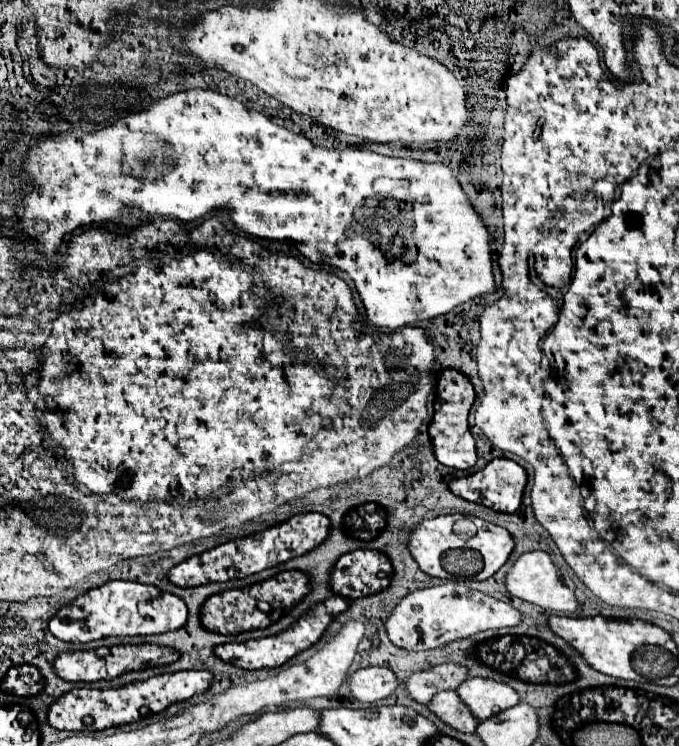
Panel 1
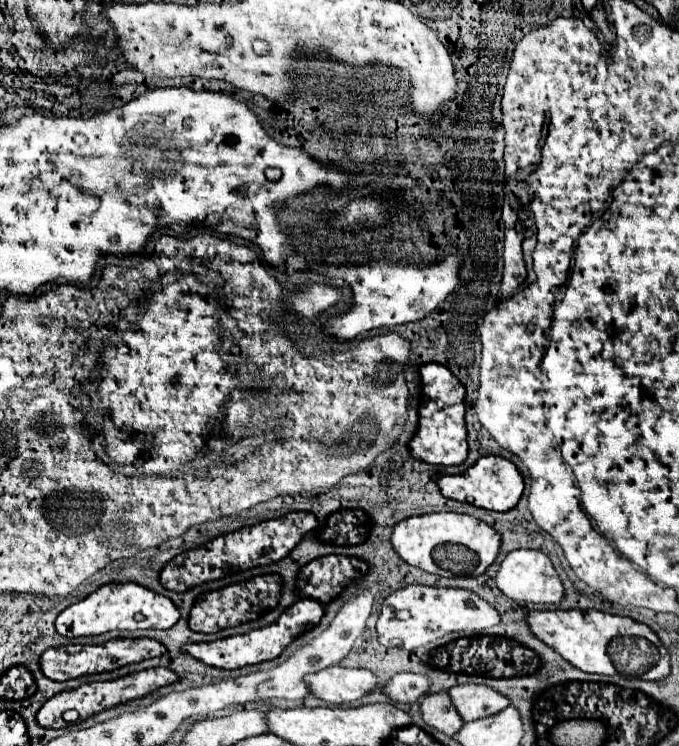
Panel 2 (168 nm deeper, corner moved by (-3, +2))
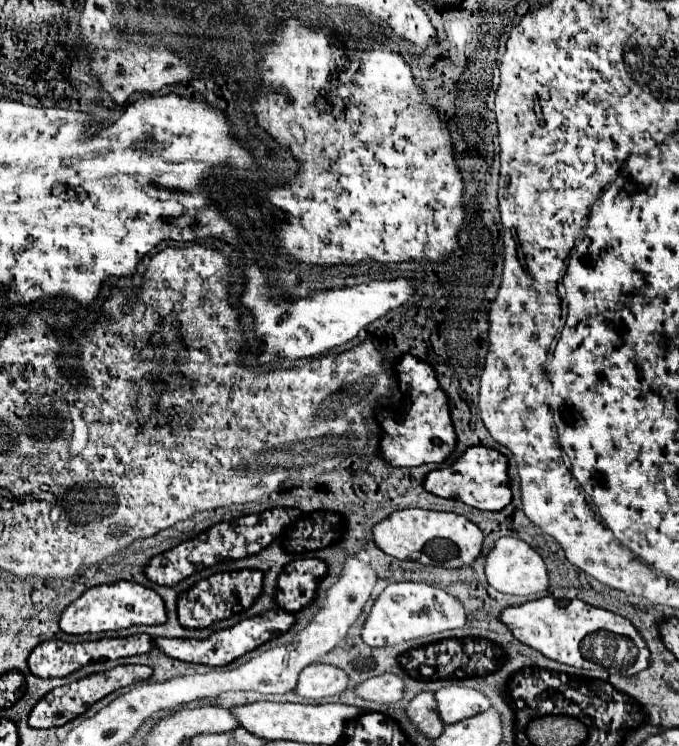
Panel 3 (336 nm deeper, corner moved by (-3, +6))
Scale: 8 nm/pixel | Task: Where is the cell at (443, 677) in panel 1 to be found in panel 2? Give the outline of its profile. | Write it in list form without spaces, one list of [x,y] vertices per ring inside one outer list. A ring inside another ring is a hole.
[[[398,673],[382,689],[390,699],[400,703],[416,703],[430,689],[430,679],[422,673]]]

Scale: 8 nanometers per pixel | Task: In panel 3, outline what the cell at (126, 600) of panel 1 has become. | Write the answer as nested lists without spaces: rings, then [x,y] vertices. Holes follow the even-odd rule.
[[[116,581],[110,585],[98,585],[88,589],[82,597],[70,603],[60,619],[60,629],[68,635],[80,635],[90,631],[114,631],[132,625],[160,625],[166,621],[166,609],[162,597],[134,581]]]

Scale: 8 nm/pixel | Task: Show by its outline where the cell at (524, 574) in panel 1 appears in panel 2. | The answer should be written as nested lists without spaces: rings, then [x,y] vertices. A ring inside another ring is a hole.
[[[516,549],[506,555],[500,563],[500,571],[496,577],[498,589],[516,601],[530,601],[530,603],[560,603],[564,599],[564,585],[550,561],[548,555],[536,549]]]

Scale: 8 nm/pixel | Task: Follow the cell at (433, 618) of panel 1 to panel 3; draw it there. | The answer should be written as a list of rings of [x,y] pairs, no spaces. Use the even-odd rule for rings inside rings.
[[[402,581],[402,583],[388,585],[380,593],[380,597],[372,605],[370,615],[364,621],[360,637],[370,647],[382,647],[382,645],[396,645],[424,635],[434,635],[446,629],[458,629],[464,625],[466,625],[466,613],[458,599],[454,599],[440,587]]]

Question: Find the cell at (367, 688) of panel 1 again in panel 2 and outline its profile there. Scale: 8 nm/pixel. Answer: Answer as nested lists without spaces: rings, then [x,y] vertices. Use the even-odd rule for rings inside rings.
[[[338,665],[308,675],[306,683],[318,699],[324,699],[332,705],[352,703],[378,687],[378,679],[368,669],[346,669]]]

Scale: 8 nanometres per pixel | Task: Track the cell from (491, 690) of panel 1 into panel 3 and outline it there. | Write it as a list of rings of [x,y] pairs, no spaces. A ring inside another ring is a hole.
[[[458,685],[444,687],[444,689],[436,691],[434,697],[438,703],[438,707],[436,707],[438,717],[442,719],[444,725],[458,723],[458,721],[472,717],[476,713],[482,713],[490,707],[490,701],[486,695],[482,695],[480,691],[468,689],[468,687],[458,687]]]

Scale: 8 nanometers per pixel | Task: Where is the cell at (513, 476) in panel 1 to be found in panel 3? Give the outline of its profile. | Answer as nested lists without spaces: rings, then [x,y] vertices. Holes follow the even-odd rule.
[[[470,447],[464,451],[462,457],[458,457],[450,467],[434,469],[424,479],[424,489],[432,495],[456,499],[470,507],[482,509],[482,511],[500,511],[512,501],[512,491],[508,485],[508,463],[506,457],[500,451],[488,449],[488,447]]]

